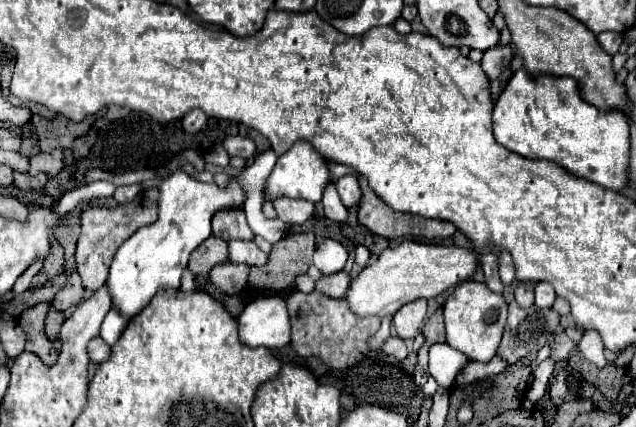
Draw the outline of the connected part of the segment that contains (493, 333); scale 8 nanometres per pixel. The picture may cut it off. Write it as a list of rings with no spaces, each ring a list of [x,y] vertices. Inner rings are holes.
[[[463,281],[443,303],[443,317],[445,317],[447,343],[453,349],[465,353],[471,361],[481,361],[481,363],[489,363],[495,357],[507,321],[507,303],[503,295],[493,293],[485,283]]]

